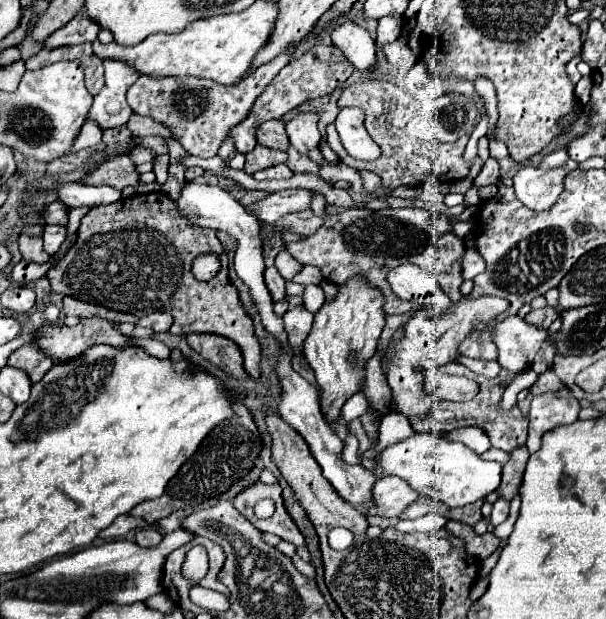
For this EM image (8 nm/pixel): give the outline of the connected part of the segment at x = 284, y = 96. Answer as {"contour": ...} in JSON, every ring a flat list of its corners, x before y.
{"contour":[[315,45,313,49,309,49,307,53,303,53,299,59,291,61,289,65,285,65,279,75,267,85,267,89,263,91,263,95,255,101,253,111,249,113,247,119,243,119,237,127,231,129,231,137,235,139,235,147,241,153,249,153,253,151,253,147,257,145,257,129,261,123,269,121,269,119,279,119,285,113,297,109,301,103,323,97,333,93,335,89,339,89,353,73,351,63,345,59,345,55,341,55,341,51,333,45]]}

